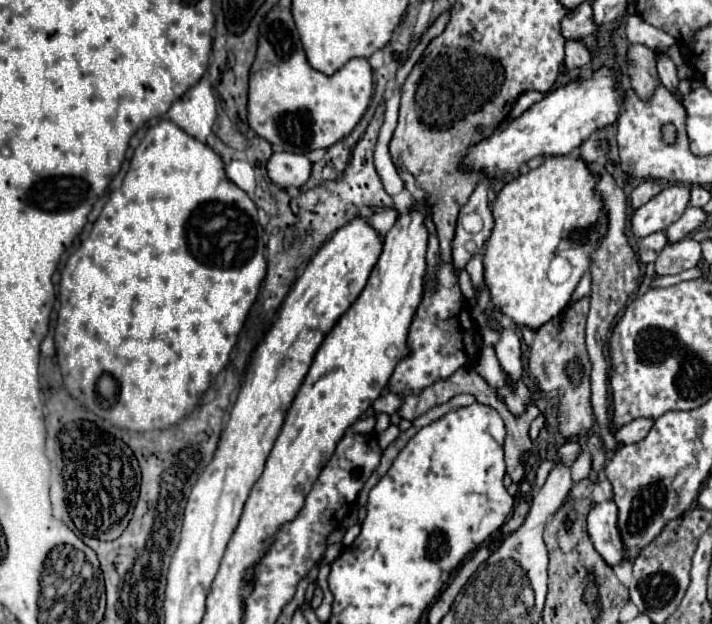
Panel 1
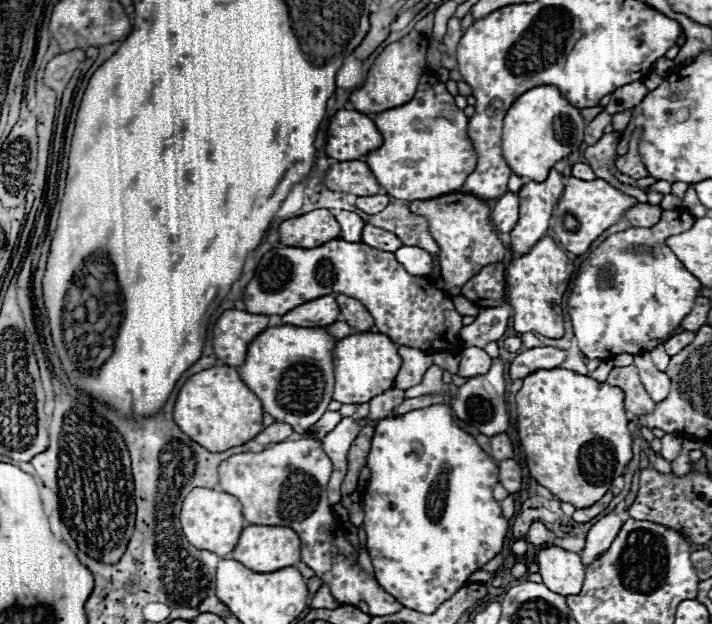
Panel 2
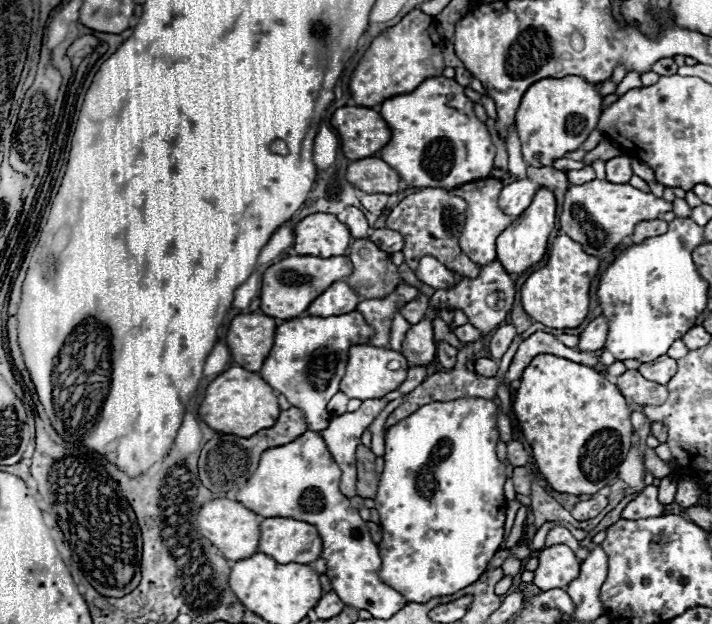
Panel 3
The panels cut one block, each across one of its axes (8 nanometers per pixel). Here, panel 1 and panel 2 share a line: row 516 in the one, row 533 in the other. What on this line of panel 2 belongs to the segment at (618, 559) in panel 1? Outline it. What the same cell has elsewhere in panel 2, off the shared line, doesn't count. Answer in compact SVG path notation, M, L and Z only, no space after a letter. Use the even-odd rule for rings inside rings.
M612 510L610 514L606 514L602 520L598 520L590 528L588 538L586 538L586 546L584 546L582 554L580 554L584 566L594 562L594 558L598 558L598 554L602 554L602 552L606 552L610 548L610 542L616 538L622 524L624 524L622 516Z

